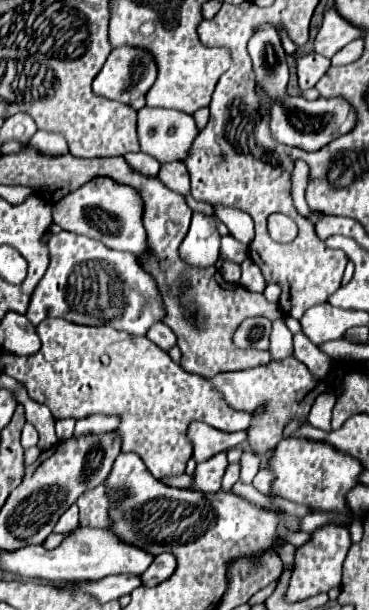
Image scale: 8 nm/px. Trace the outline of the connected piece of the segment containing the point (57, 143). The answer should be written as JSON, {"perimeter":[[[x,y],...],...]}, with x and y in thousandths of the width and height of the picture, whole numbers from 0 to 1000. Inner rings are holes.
{"perimeter":[[[103,213],[81,228],[81,236],[125,252],[173,252],[187,249],[182,233],[165,220],[125,218]]]}

